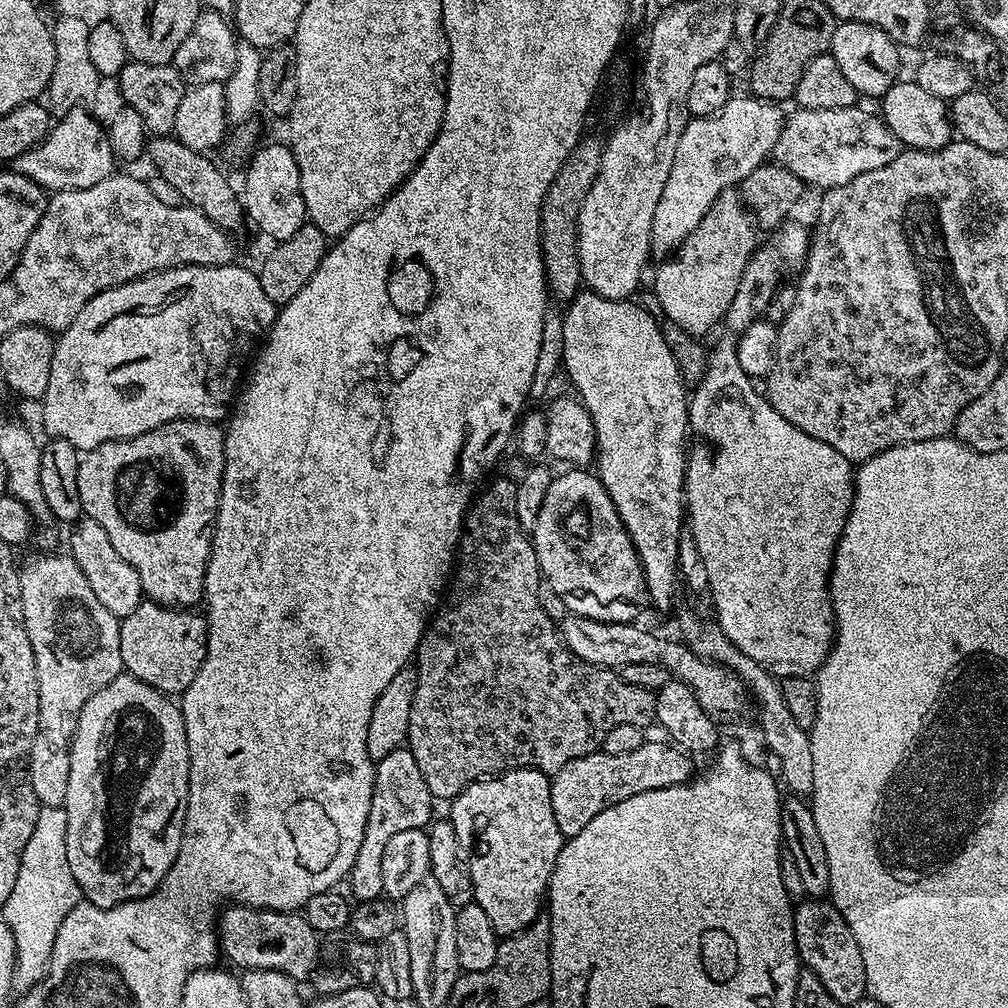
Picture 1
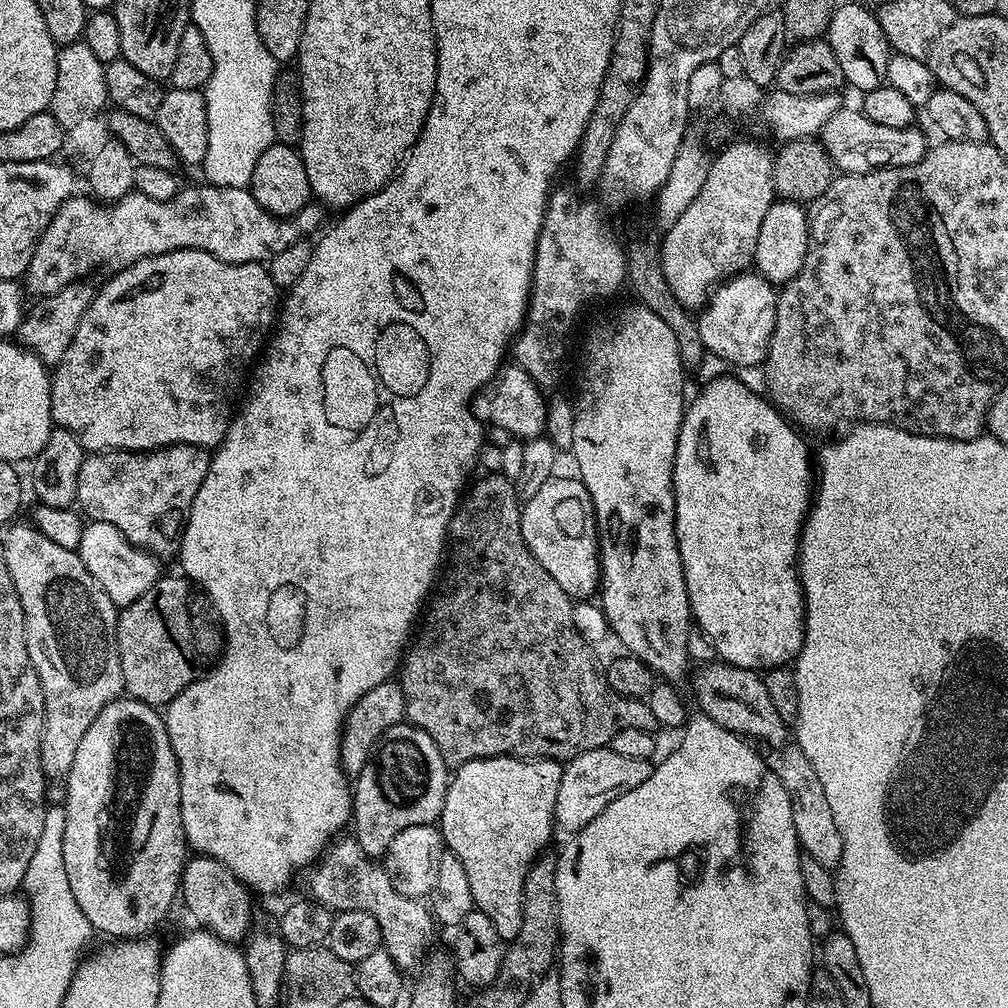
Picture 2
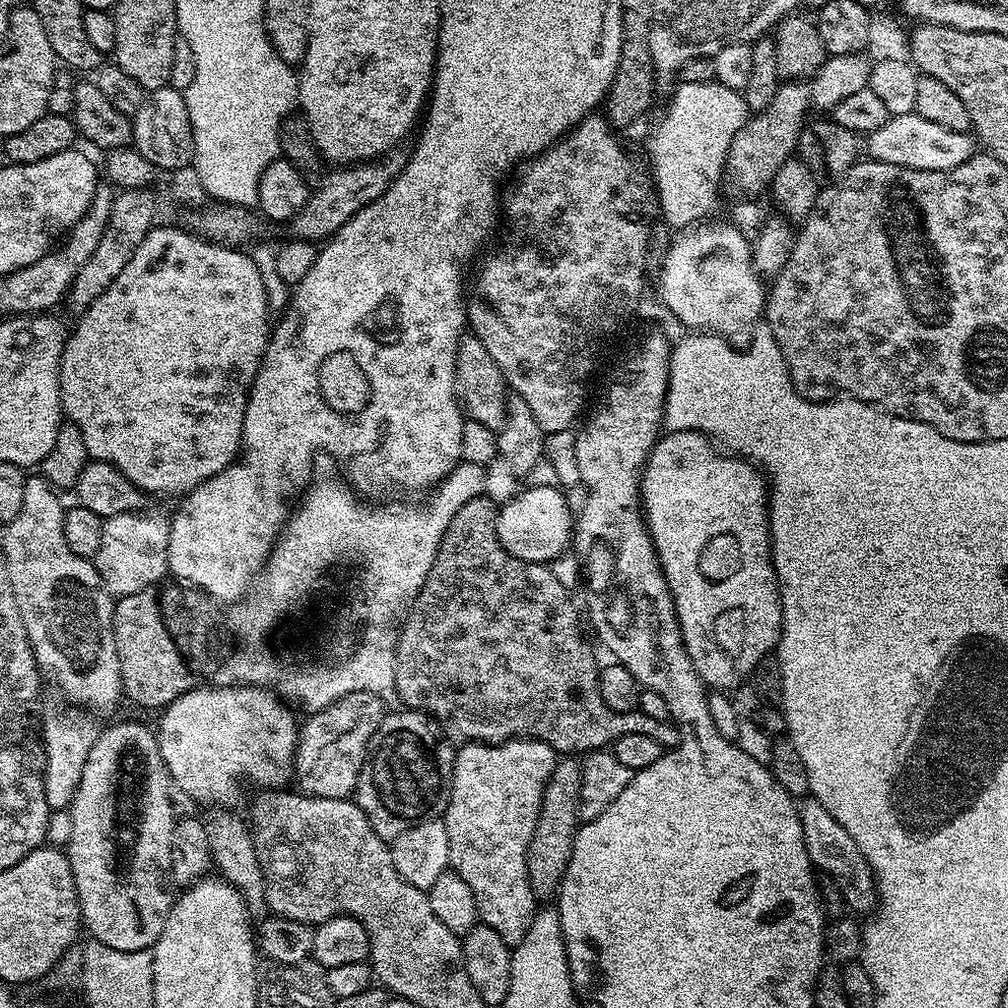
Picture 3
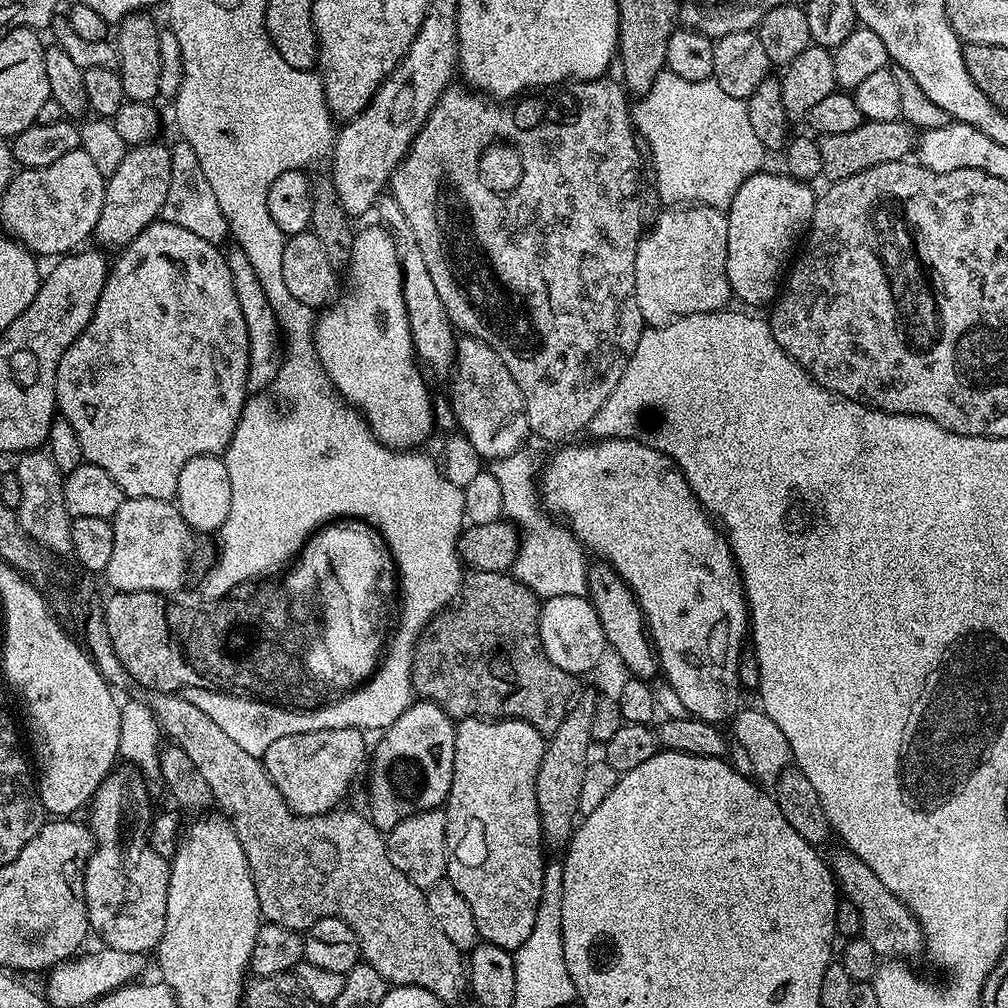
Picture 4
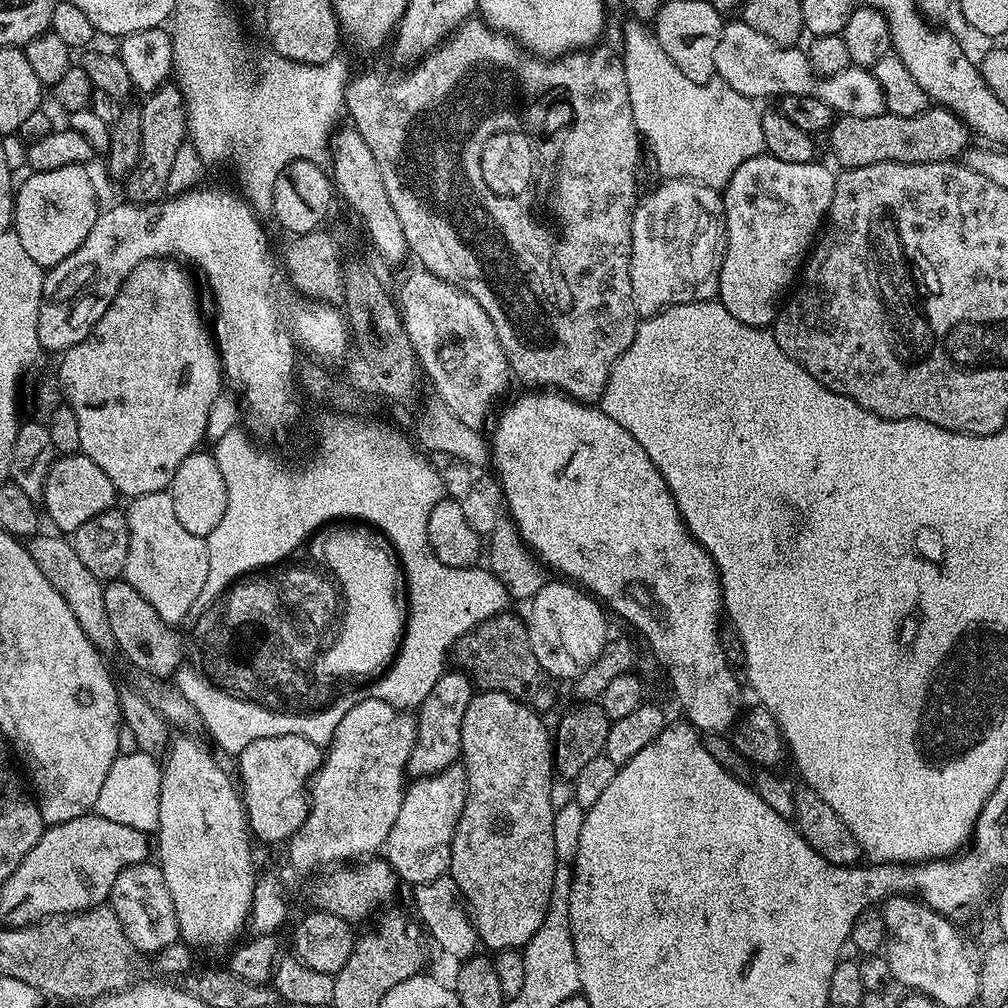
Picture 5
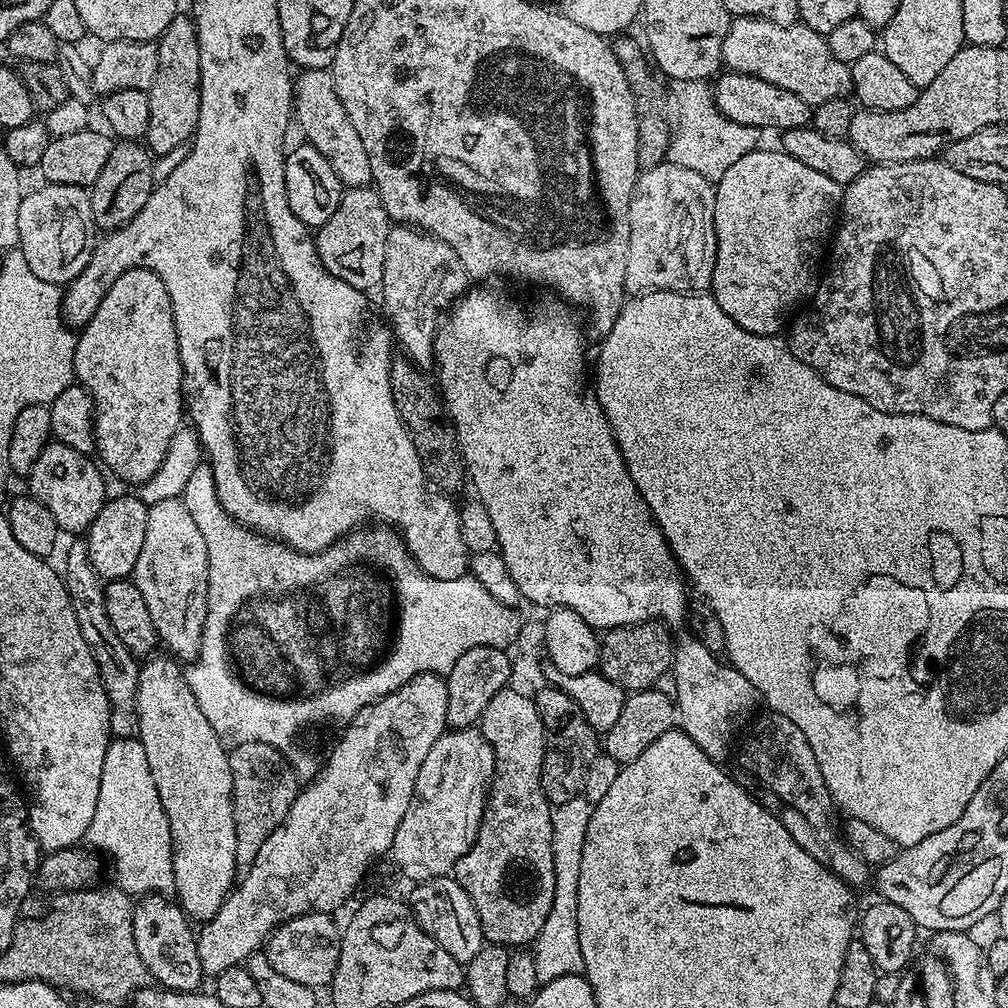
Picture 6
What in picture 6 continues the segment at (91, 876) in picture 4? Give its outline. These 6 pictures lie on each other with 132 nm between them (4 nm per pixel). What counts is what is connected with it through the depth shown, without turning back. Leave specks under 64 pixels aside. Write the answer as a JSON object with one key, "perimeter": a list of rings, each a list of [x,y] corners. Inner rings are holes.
{"perimeter":[[[167,895],[141,896],[132,905],[132,944],[138,950],[138,958],[142,958],[149,977],[169,992],[194,992],[203,985],[200,983],[205,983],[206,977],[196,949],[197,937],[191,926],[183,908]]]}

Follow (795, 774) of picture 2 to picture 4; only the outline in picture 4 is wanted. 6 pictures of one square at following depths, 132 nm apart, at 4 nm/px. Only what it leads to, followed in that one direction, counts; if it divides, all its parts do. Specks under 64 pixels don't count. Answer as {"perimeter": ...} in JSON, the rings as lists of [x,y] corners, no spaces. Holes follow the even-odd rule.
{"perimeter":[[[840,850],[836,857],[831,857],[830,867],[835,876],[839,891],[843,899],[854,902],[858,914],[862,918],[862,935],[870,946],[874,946],[877,957],[880,958],[908,958],[925,951],[924,931],[916,921],[916,915],[890,890],[886,890],[882,878],[862,862],[862,858],[853,852]]]}

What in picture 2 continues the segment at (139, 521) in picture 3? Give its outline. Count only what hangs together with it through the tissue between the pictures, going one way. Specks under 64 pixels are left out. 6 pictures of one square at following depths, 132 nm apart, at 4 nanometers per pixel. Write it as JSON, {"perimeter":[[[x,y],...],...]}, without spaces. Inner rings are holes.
{"perimeter":[[[88,520],[82,530],[82,542],[78,551],[82,566],[90,570],[90,578],[94,578],[94,582],[106,590],[106,598],[110,598],[117,609],[138,602],[138,598],[142,598],[142,594],[146,594],[146,590],[150,590],[150,586],[154,586],[154,582],[158,582],[162,575],[161,561],[151,552],[145,552],[131,544],[122,530],[118,530],[118,526],[110,526],[110,522]]]}

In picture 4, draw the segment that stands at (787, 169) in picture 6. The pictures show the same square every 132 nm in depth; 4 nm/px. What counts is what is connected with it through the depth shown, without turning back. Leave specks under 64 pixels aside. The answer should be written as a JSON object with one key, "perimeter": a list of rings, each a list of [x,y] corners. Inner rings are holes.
{"perimeter":[[[768,170],[754,173],[738,187],[737,194],[726,209],[726,276],[732,287],[733,297],[744,303],[741,305],[768,306],[775,301],[781,291],[786,269],[812,223],[818,199],[817,193],[812,193],[812,187],[811,183],[796,180],[793,176],[779,176]]]}

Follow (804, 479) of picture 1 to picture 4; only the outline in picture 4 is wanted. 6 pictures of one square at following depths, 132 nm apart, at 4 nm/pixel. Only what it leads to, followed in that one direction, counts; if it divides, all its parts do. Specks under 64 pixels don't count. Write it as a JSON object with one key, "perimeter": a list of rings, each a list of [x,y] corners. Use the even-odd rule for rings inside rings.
{"perimeter":[[[600,438],[597,444],[576,444],[568,442],[552,456],[552,461],[546,463],[539,477],[539,491],[543,498],[543,507],[555,510],[564,515],[563,523],[571,529],[573,535],[580,540],[589,553],[597,552],[597,557],[603,558],[615,568],[618,575],[632,587],[636,596],[636,602],[644,612],[644,623],[648,629],[648,635],[654,645],[654,651],[658,657],[659,667],[662,669],[663,679],[677,694],[679,706],[689,716],[696,716],[711,724],[723,725],[723,720],[731,721],[734,716],[733,709],[728,709],[727,704],[732,704],[742,693],[740,682],[741,651],[745,647],[746,637],[750,632],[750,609],[748,597],[744,595],[744,581],[740,578],[740,567],[733,555],[732,545],[725,533],[714,523],[713,517],[698,502],[698,498],[692,492],[692,488],[686,482],[686,478],[680,473],[679,468],[672,463],[667,454],[646,446],[640,440],[626,440],[623,438]]]}

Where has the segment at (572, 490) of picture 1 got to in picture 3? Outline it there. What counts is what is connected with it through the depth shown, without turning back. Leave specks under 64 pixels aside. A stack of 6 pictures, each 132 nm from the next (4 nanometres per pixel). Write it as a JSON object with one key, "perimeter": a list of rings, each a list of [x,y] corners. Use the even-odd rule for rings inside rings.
{"perimeter":[[[548,485],[528,486],[513,497],[499,505],[496,513],[496,540],[514,558],[522,558],[526,562],[535,564],[551,565],[569,551],[574,540],[574,511],[568,505],[568,500],[563,496],[565,493],[559,487]]]}

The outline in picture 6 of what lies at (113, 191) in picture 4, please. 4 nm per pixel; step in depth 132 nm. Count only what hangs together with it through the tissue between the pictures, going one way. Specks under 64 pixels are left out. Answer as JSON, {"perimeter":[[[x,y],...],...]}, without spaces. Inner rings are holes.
{"perimeter":[[[177,14],[160,35],[156,49],[158,74],[154,74],[154,82],[147,91],[150,126],[146,147],[153,157],[166,154],[179,144],[188,144],[196,133],[200,109],[200,51],[195,19],[191,15]]]}

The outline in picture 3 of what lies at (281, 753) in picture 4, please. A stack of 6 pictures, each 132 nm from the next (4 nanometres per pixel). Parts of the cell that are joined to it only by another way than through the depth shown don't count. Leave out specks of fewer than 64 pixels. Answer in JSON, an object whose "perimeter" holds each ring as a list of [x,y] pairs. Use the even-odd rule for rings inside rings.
{"perimeter":[[[355,692],[334,701],[320,712],[311,713],[308,721],[299,725],[294,780],[300,783],[301,793],[339,800],[349,799],[355,793],[368,747],[386,715],[384,704],[385,701],[374,694]]]}

